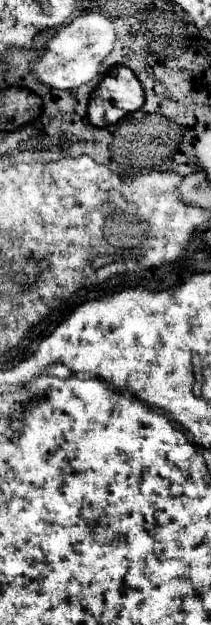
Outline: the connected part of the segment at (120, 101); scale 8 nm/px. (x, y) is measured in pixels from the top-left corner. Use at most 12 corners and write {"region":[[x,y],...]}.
{"region":[[114,67],[92,93],[88,119],[108,127],[144,105],[128,67]]}

